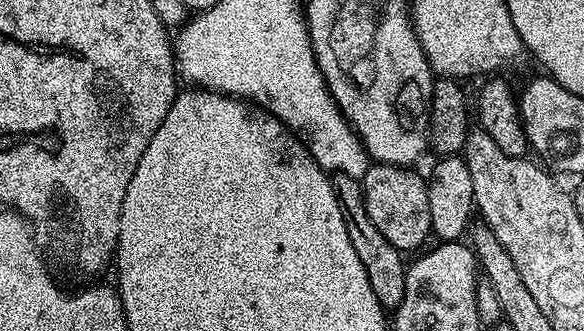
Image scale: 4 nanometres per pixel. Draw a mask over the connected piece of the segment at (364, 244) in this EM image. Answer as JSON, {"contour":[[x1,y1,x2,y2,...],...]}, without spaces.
{"contour":[[334,173,331,180,337,202,343,211,343,223,347,223,347,235,351,239,351,247,355,247,355,255,359,255,359,263,363,263,363,271,367,271,371,291,375,291,375,299,379,299,379,303,386,311,396,311,405,290,407,261,404,259,406,258,376,230,375,225,368,218,367,207,364,206,362,182,346,173]]}

